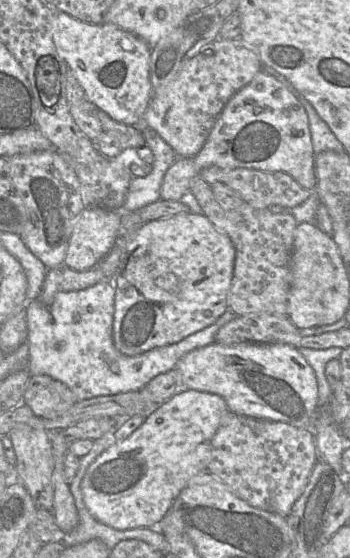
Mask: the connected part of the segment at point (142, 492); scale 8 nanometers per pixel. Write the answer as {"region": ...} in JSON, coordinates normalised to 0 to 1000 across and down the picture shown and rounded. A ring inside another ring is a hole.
{"region":[[[517,695],[420,746],[371,781],[331,790],[251,837],[231,875],[254,918],[277,932],[331,950],[446,946],[514,882],[551,857],[589,844],[606,787],[651,740],[663,738],[631,710]]]}

